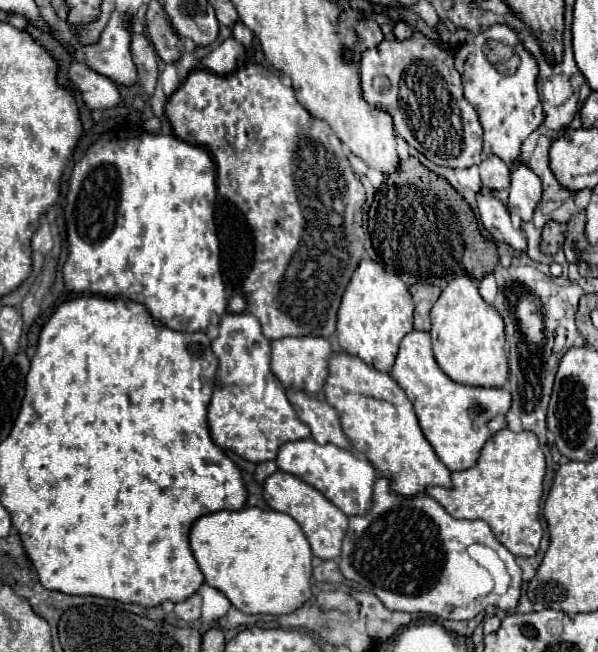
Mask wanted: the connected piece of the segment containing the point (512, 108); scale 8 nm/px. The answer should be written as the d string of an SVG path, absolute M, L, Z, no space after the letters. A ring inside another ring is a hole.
M496 24L496 26L490 26L488 30L472 36L470 40L466 40L454 52L454 66L462 76L464 98L478 112L480 124L484 128L484 152L496 154L510 166L520 156L520 148L522 148L524 140L534 130L538 130L538 126L546 118L544 108L540 104L540 96L538 96L538 74L540 74L538 60L534 58L534 54L530 54L526 50L524 42L512 28L508 28L506 24ZM488 40L504 40L518 52L520 66L514 74L502 76L488 64L488 60L482 54L482 46Z

